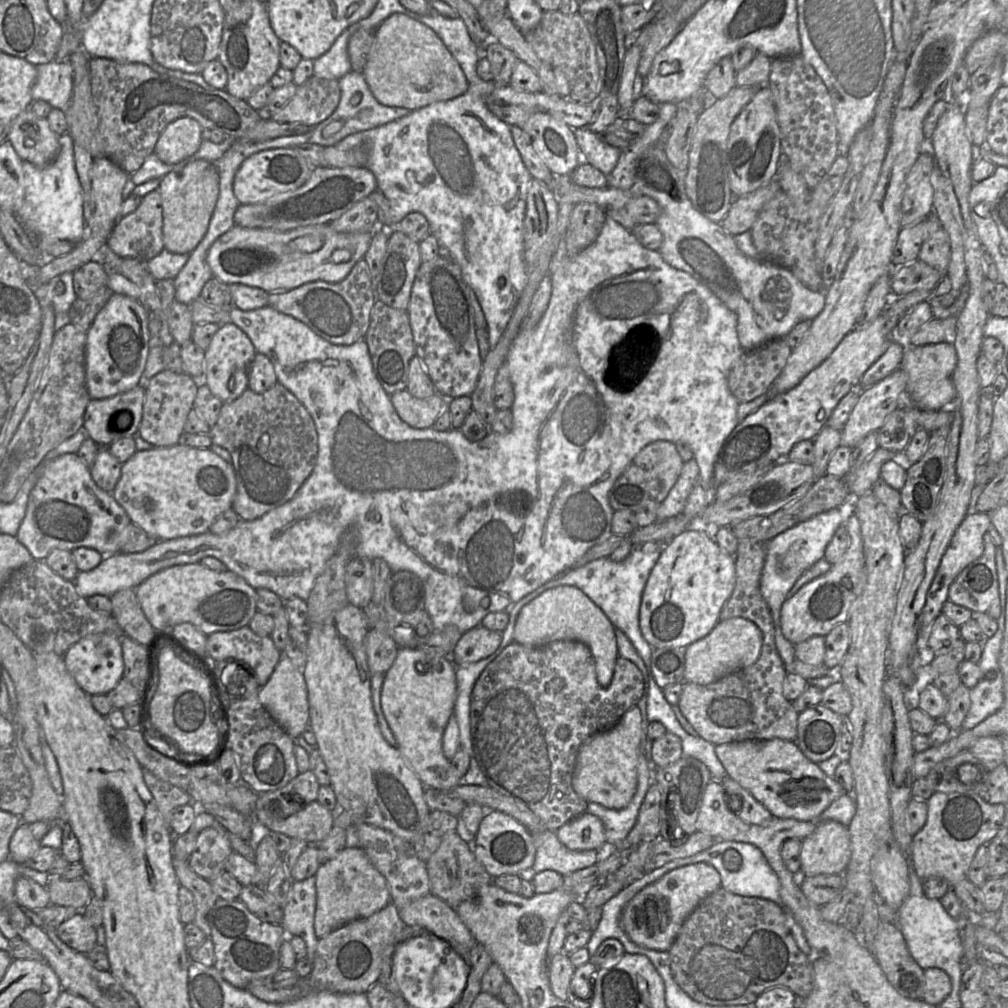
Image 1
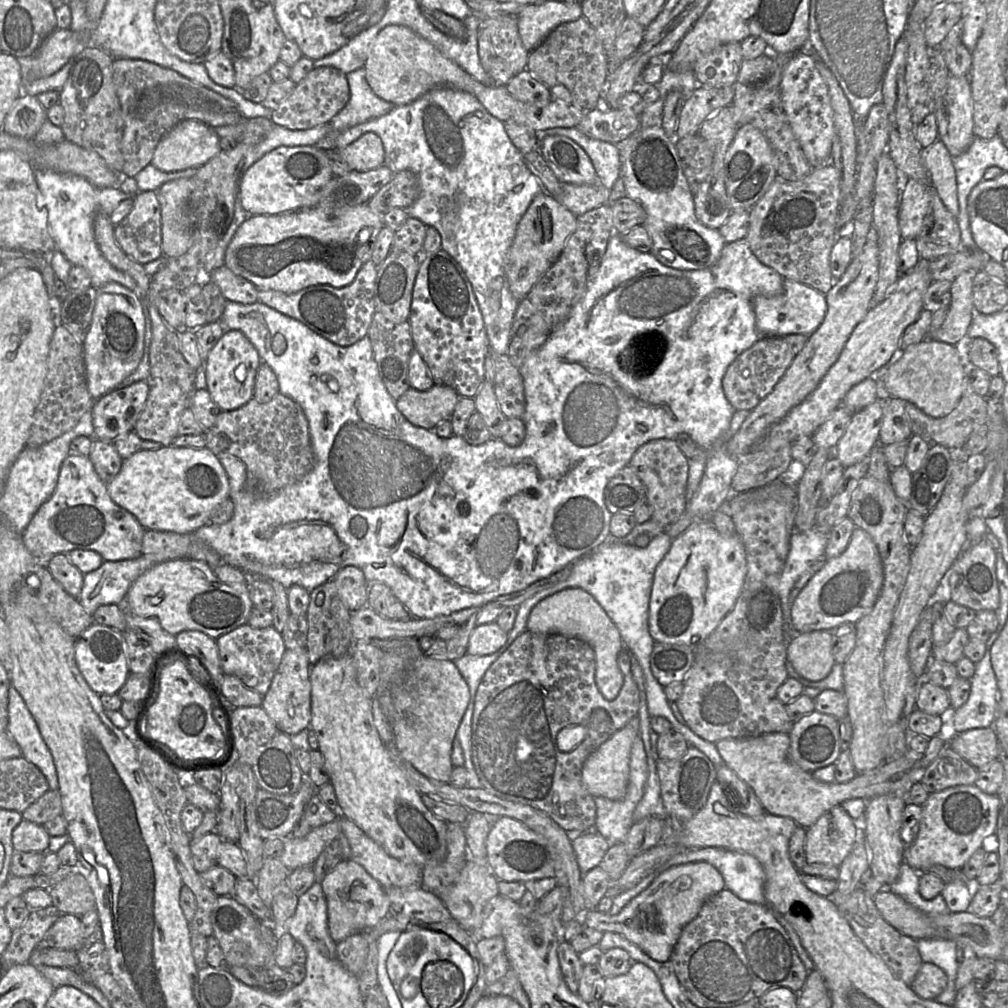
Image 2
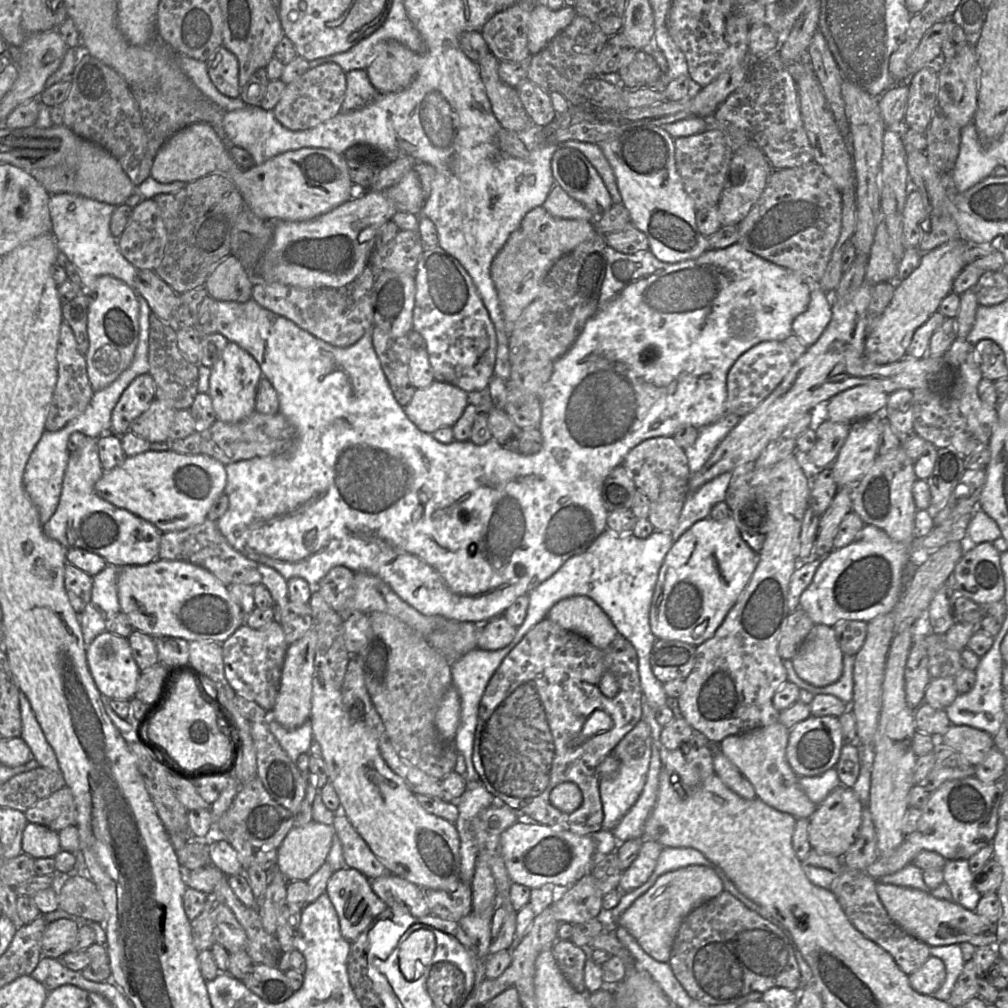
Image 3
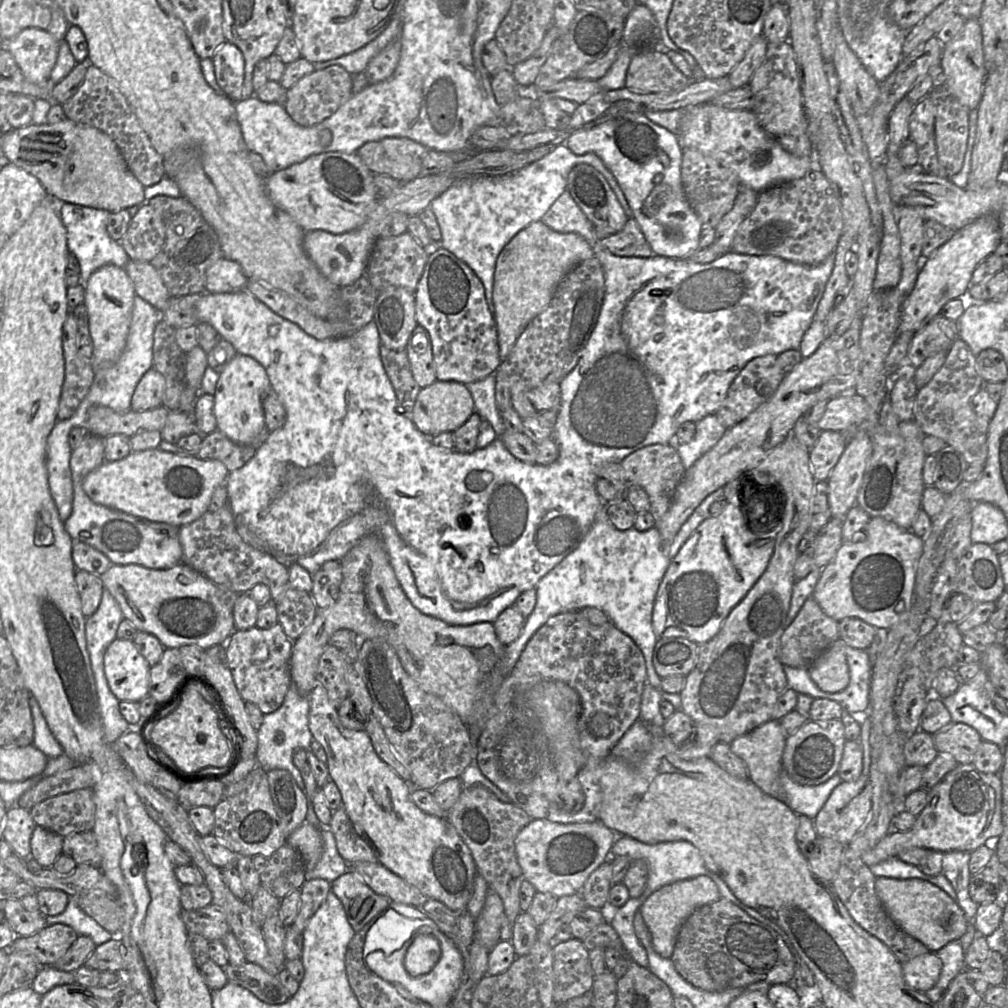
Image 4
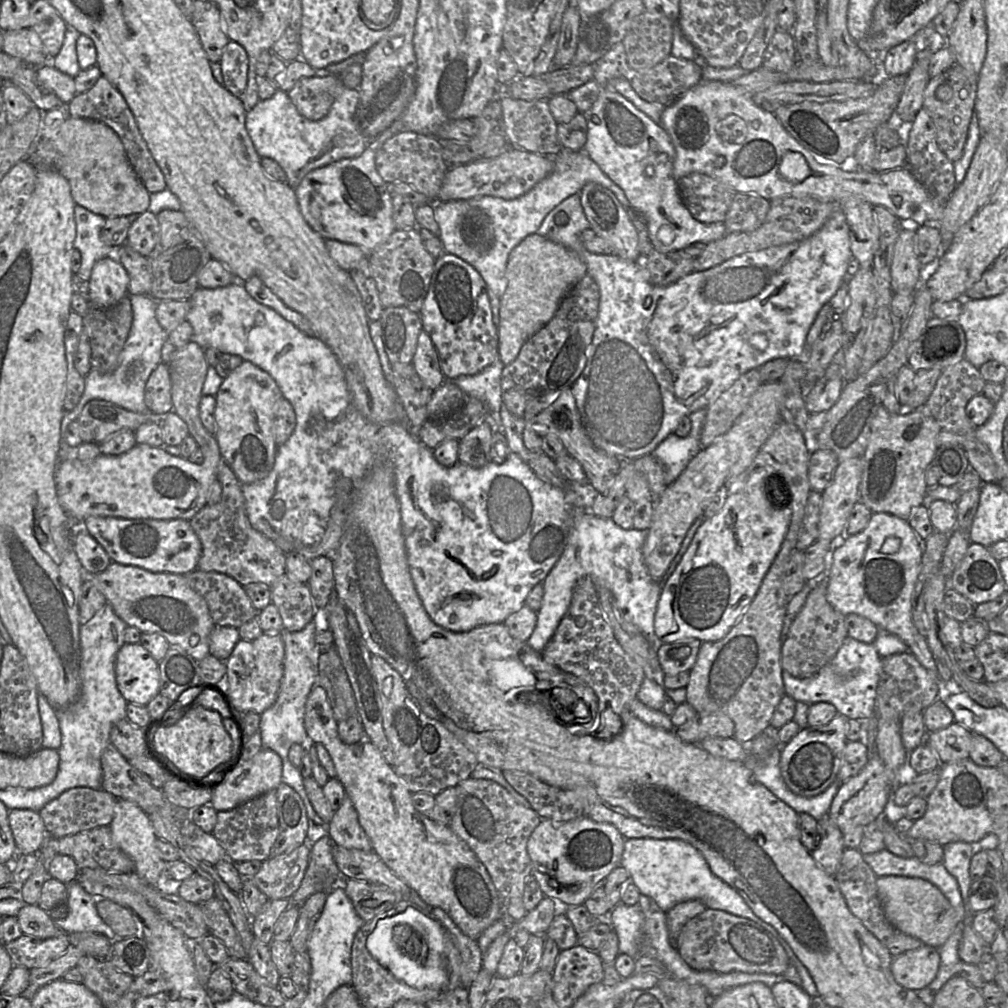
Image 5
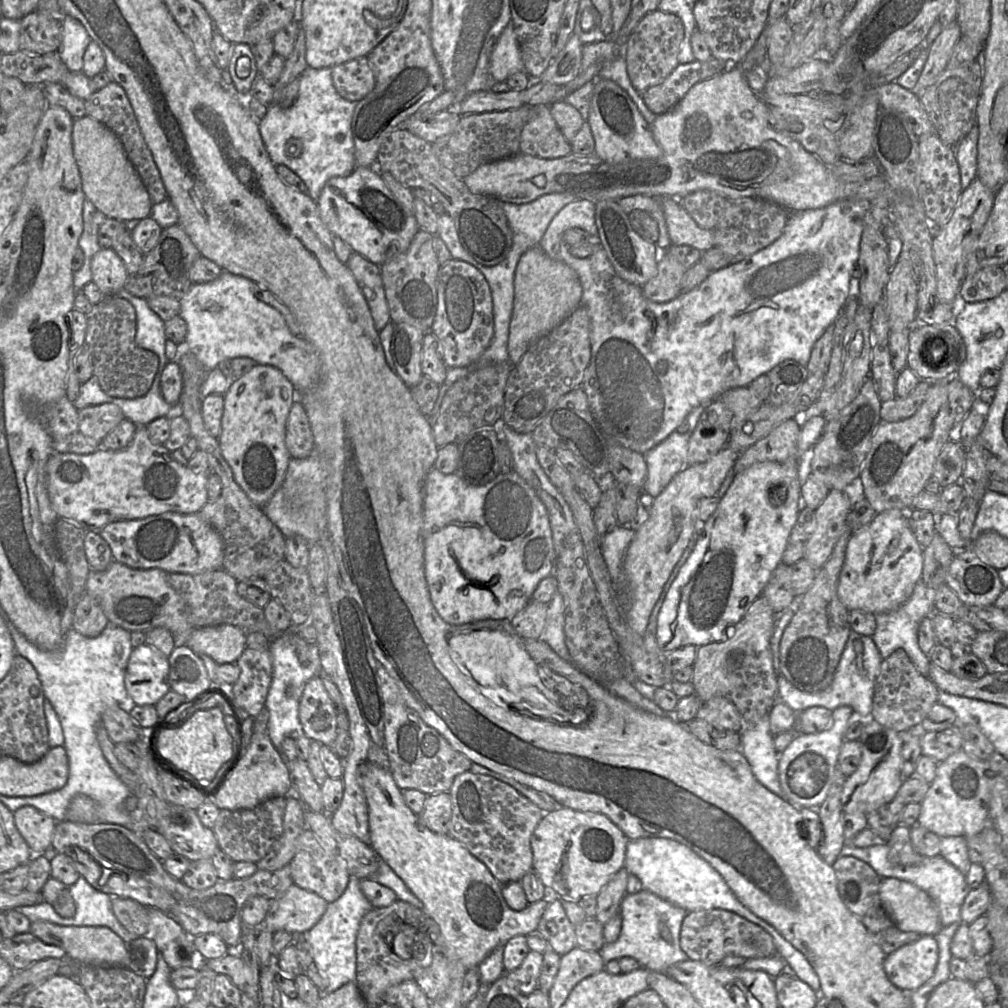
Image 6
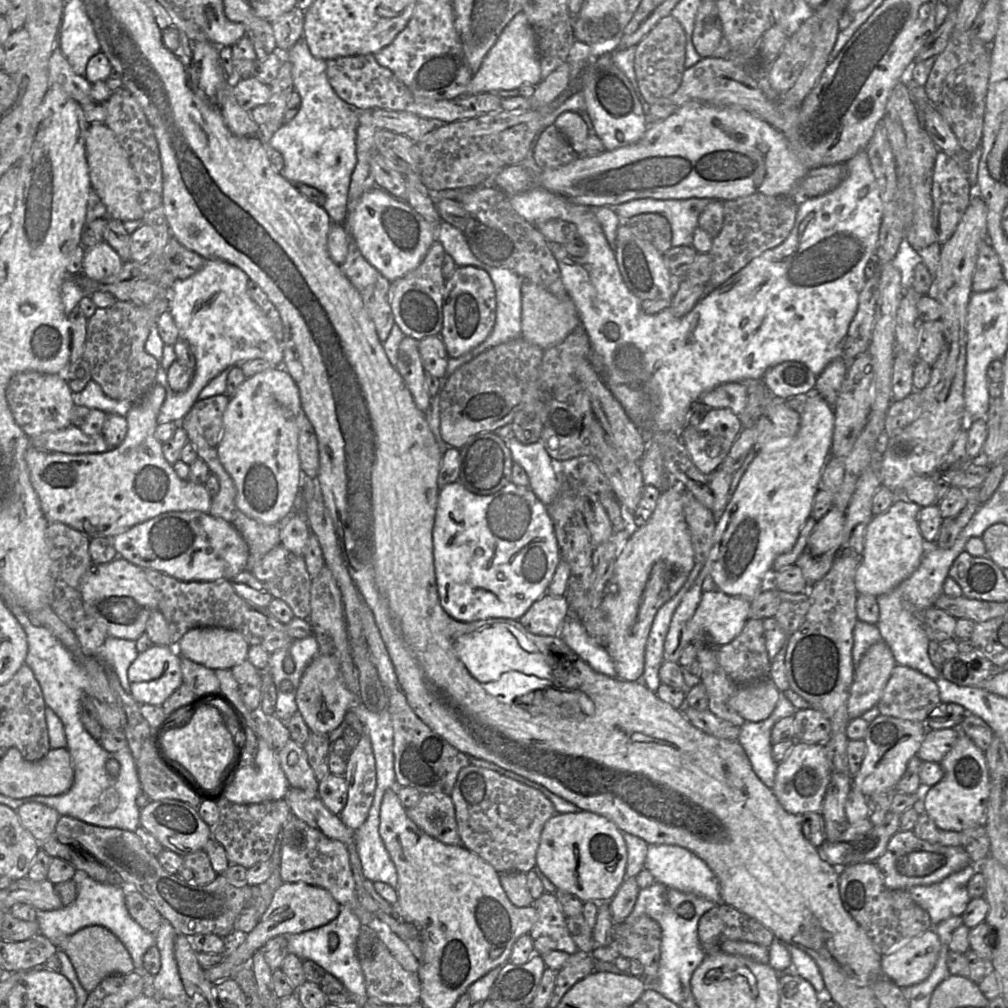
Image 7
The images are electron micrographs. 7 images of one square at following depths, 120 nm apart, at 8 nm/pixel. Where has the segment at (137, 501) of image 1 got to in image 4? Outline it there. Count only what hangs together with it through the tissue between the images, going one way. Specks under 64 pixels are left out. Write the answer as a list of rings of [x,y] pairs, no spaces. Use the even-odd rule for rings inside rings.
[[[160,448],[131,452],[121,460],[103,462],[83,480],[83,490],[96,504],[152,522],[176,527],[189,524],[209,508],[215,488],[225,483],[229,471],[219,460],[165,452]]]

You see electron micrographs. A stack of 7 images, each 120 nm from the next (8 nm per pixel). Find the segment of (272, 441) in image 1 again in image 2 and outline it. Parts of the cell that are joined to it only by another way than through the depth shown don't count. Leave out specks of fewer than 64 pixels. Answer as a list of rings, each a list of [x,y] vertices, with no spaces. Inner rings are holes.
[[[282,393],[267,403],[251,398],[238,409],[221,411],[204,436],[206,447],[216,456],[231,454],[245,464],[244,490],[255,499],[268,498],[300,480],[315,464],[308,420],[301,406]]]

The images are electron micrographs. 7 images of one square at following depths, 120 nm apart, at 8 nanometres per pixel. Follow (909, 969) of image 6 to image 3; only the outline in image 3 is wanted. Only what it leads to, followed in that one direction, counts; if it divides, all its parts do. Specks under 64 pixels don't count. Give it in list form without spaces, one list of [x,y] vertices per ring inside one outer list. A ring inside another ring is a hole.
[[[930,955],[920,968],[908,976],[910,985],[915,991],[933,995],[943,985],[946,969],[941,959]]]

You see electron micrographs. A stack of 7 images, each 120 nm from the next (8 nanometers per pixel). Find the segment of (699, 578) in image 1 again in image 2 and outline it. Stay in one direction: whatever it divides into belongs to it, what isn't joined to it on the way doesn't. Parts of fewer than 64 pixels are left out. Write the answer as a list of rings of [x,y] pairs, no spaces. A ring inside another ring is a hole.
[[[699,521],[674,538],[654,573],[648,609],[654,641],[700,645],[735,605],[746,572],[746,552],[738,535],[724,536],[710,521]]]

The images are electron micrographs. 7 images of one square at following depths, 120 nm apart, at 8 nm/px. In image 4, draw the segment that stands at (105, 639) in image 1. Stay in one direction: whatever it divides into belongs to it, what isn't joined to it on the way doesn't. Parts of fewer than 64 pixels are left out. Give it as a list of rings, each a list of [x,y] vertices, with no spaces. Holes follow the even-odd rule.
[[[115,638],[104,654],[104,673],[119,701],[140,702],[149,694],[151,666],[132,640]]]

